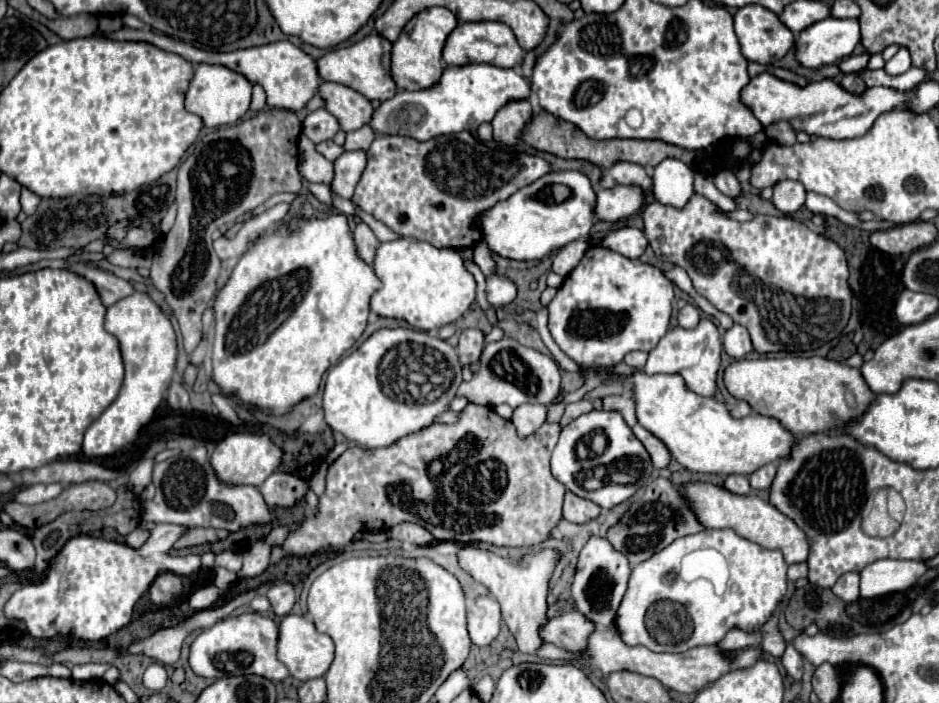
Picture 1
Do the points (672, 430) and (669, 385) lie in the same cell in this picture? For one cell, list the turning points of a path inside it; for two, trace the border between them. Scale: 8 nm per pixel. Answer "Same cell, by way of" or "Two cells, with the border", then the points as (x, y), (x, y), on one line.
Same cell, by way of (672, 407)

